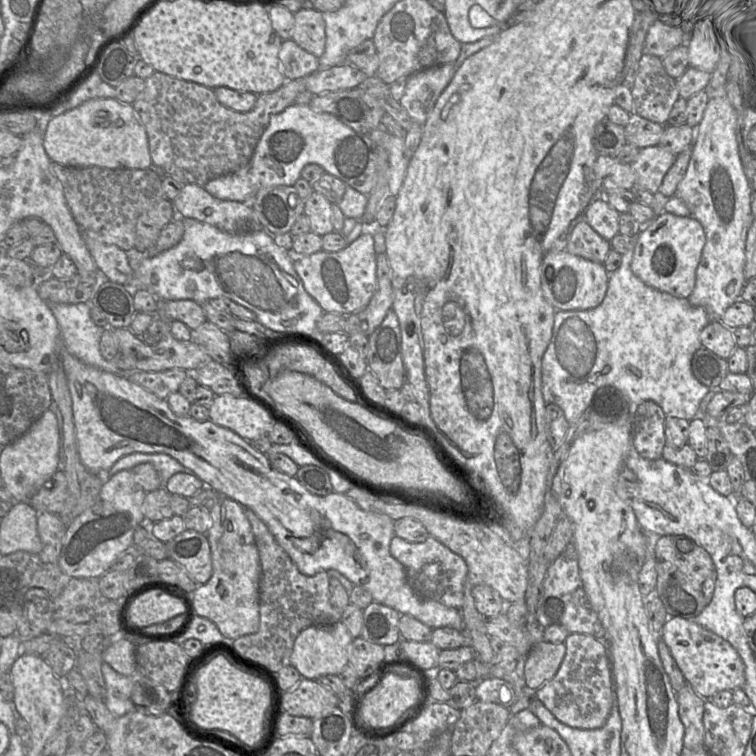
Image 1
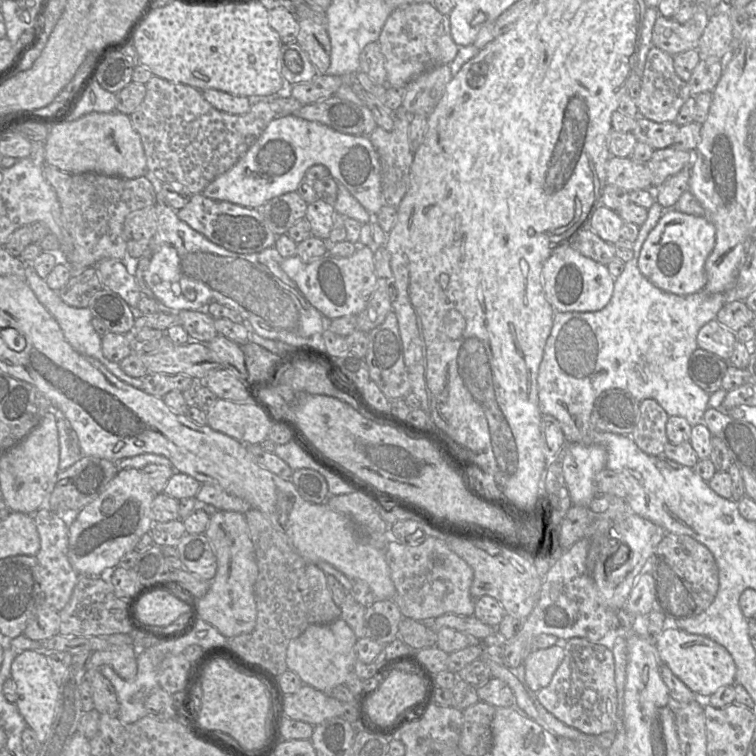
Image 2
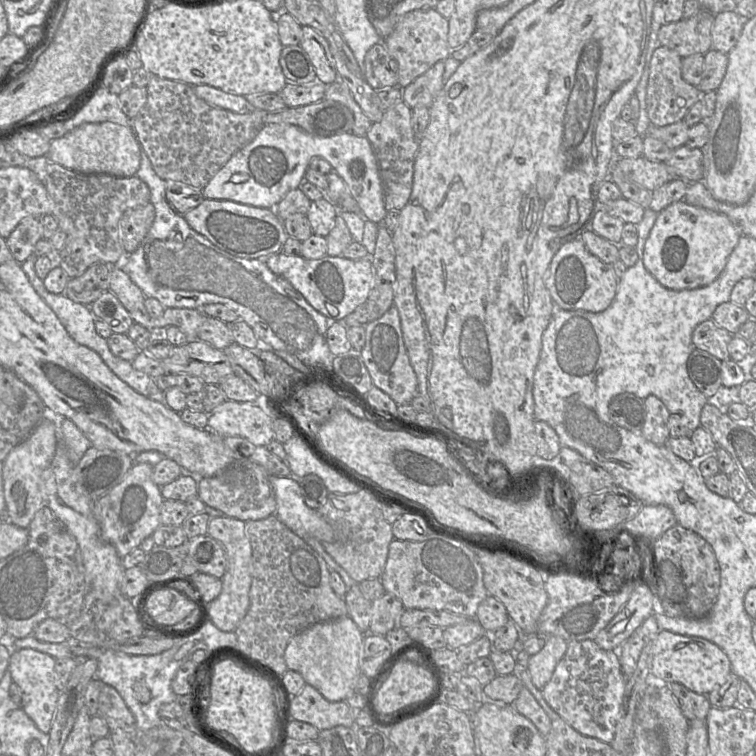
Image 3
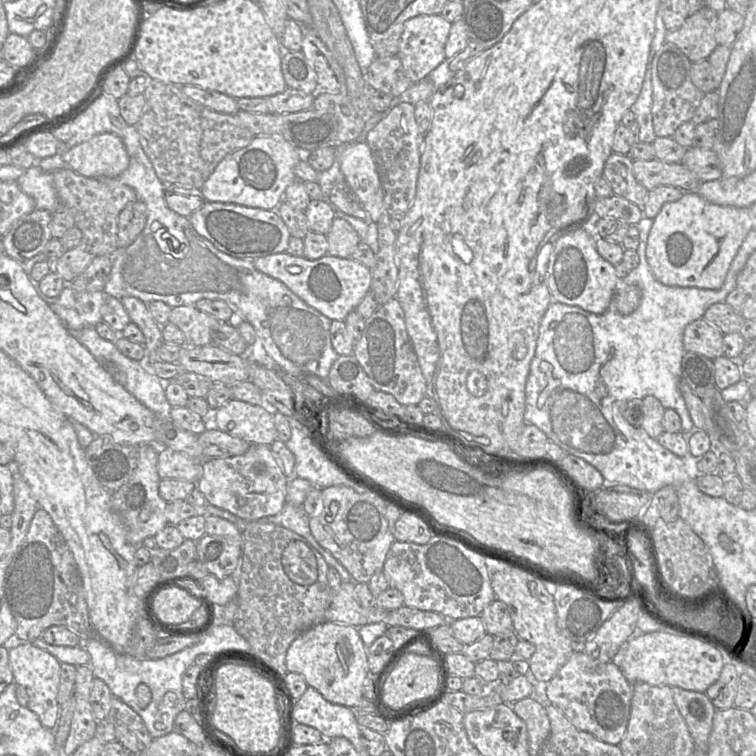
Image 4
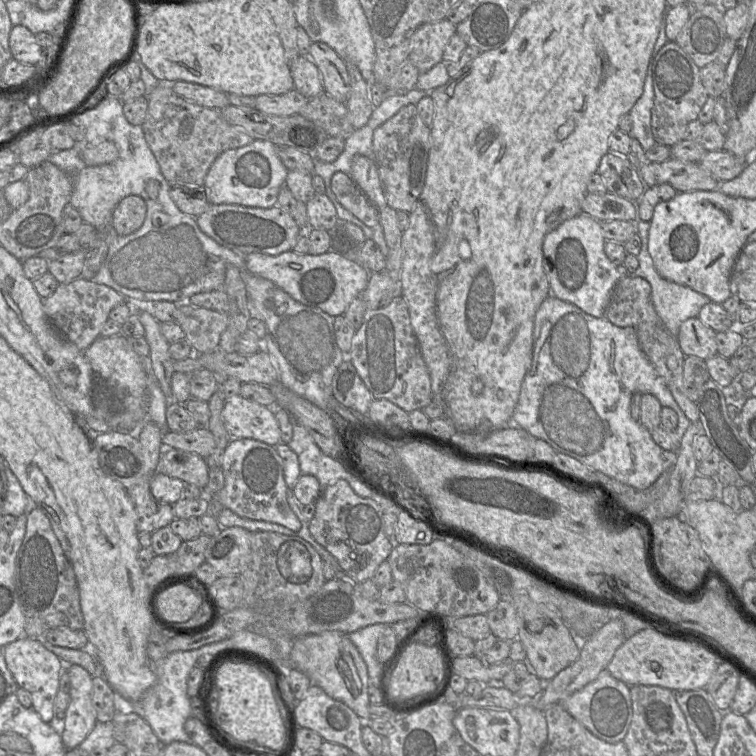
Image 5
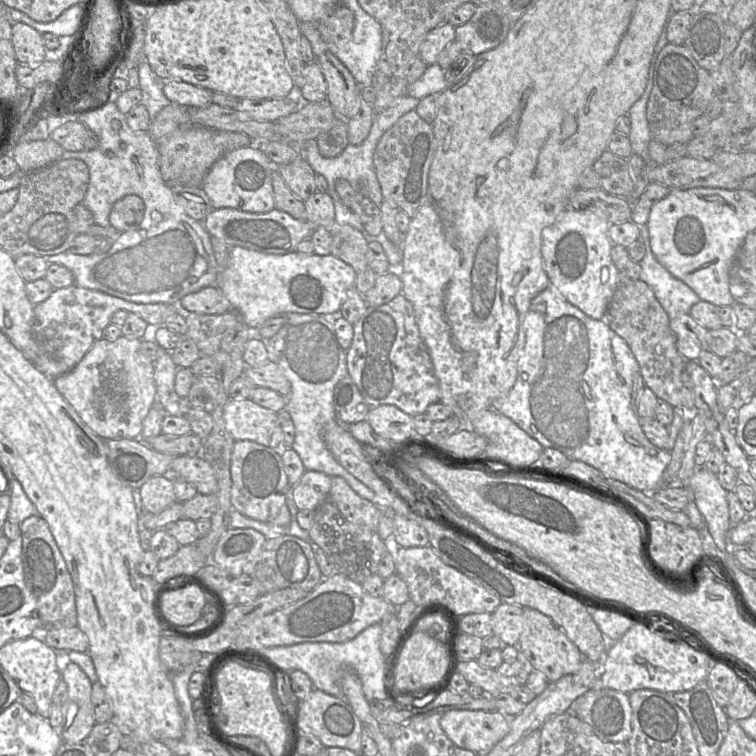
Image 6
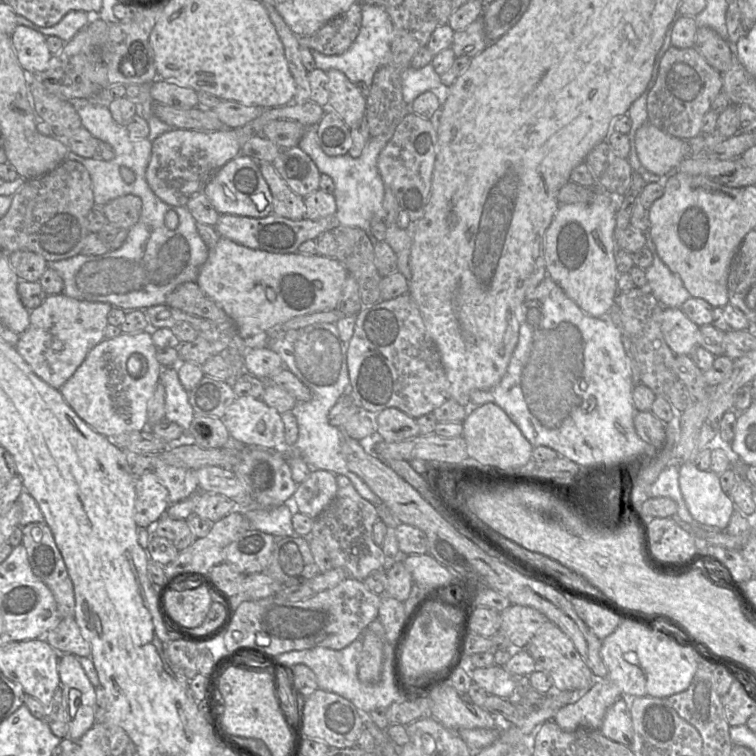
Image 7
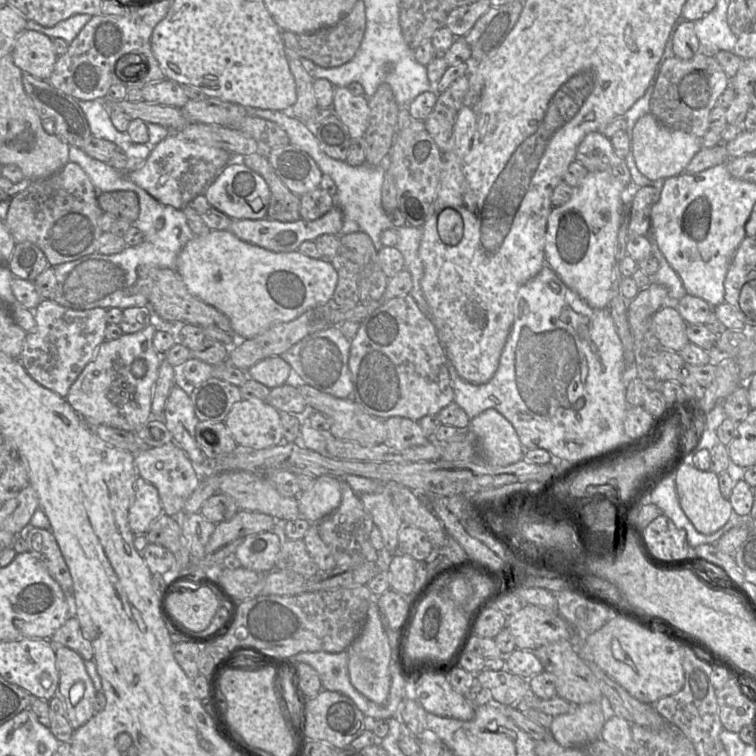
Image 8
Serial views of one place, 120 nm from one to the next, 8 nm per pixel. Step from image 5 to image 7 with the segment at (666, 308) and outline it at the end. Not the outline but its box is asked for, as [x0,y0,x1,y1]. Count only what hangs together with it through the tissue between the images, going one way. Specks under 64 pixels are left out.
[644,229,690,308]

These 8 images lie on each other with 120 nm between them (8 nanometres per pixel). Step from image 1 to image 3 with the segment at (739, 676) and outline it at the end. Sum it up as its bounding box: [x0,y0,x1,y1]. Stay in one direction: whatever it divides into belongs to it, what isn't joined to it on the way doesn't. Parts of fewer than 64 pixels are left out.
[651,630,731,695]

